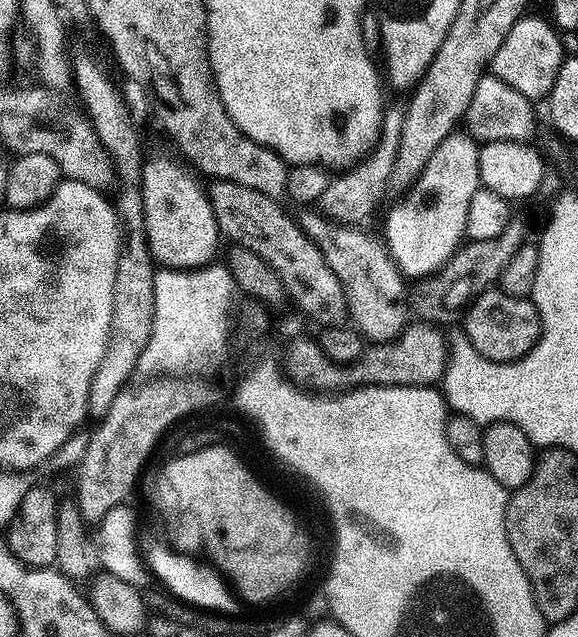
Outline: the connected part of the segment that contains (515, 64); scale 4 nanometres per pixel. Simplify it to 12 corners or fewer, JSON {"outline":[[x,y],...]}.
{"outline":[[519,18],[491,73],[547,99],[562,61],[551,21]]}

